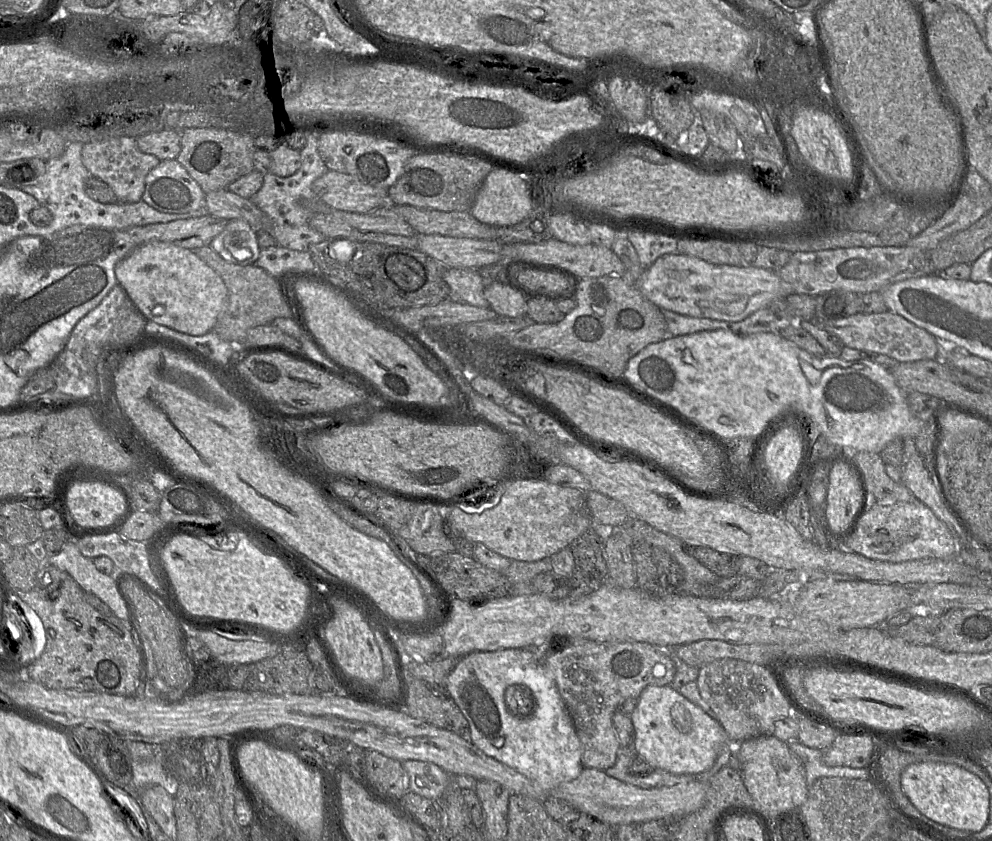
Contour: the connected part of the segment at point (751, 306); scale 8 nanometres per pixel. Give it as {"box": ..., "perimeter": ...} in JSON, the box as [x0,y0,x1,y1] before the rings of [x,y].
{"box":[634,253,792,322],"perimeter":[[[681,253],[659,257],[649,268],[644,269],[634,284],[662,310],[726,322],[740,322],[768,307],[774,300],[785,300],[792,294],[791,284],[784,282],[775,271],[752,265],[715,265]]]}

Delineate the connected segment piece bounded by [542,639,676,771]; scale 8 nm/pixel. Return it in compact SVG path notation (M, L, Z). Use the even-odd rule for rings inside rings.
M566 639L564 646L551 648L542 662L552 673L566 704L581 743L584 767L605 771L616 763L620 743L613 715L621 702L638 698L647 686L672 683L676 667L671 652L672 649L645 642L595 642L588 639Z

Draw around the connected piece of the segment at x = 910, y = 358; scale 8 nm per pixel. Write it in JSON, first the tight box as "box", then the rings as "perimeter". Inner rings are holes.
{"box":[815,311,938,363],"perimeter":[[[890,311],[876,314],[857,313],[831,321],[818,321],[815,324],[838,336],[846,347],[883,354],[900,363],[933,360],[938,352],[934,336]]]}

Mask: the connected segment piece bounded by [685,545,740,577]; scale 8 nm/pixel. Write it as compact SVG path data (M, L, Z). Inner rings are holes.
M685 545L685 550L719 577L732 576L739 572L740 555L700 545Z

